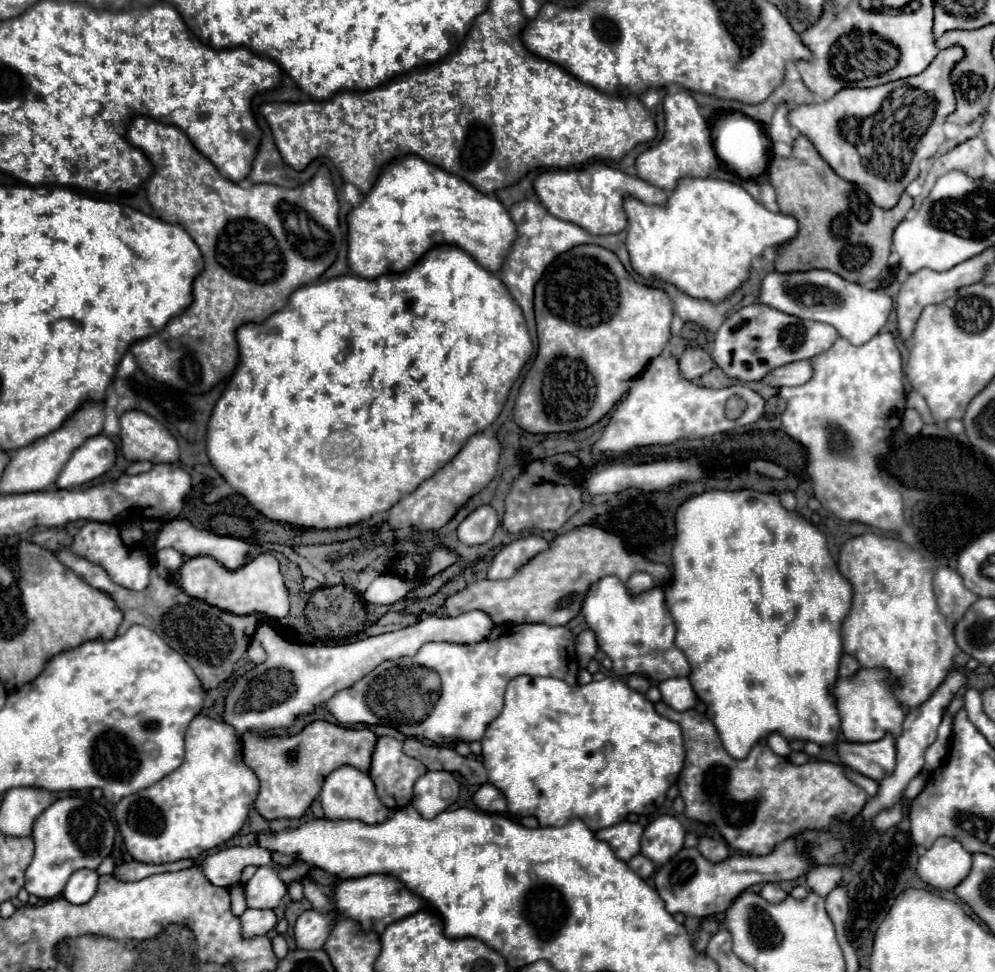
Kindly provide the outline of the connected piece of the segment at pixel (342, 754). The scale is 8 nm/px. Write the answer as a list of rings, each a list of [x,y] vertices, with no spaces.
[[[314,721],[298,735],[290,737],[260,737],[246,733],[242,737],[244,763],[260,781],[260,791],[254,803],[258,813],[268,821],[282,817],[300,819],[318,797],[328,773],[342,765],[352,765],[368,773],[376,741],[378,737],[370,729],[348,729],[326,721]]]

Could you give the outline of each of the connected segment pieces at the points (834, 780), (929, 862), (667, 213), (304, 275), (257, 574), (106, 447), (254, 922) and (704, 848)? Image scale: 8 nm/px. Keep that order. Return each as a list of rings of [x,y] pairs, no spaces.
[[[664,701],[656,703],[656,711],[662,717],[676,721],[684,733],[686,761],[684,761],[684,769],[678,777],[678,789],[680,789],[680,795],[686,805],[686,811],[684,811],[686,817],[700,821],[700,823],[714,825],[714,827],[718,827],[718,819],[720,819],[720,835],[726,839],[726,843],[730,847],[734,847],[742,853],[748,853],[754,857],[768,855],[768,853],[772,853],[772,849],[776,845],[790,839],[792,835],[800,833],[802,829],[828,829],[830,819],[834,819],[834,817],[838,817],[842,821],[850,821],[854,815],[858,815],[862,811],[864,803],[868,801],[866,791],[846,777],[844,767],[840,763],[808,761],[806,765],[800,767],[800,765],[792,765],[784,757],[774,755],[768,745],[754,745],[750,755],[746,759],[738,761],[738,759],[732,759],[724,751],[720,737],[716,733],[716,727],[712,725],[712,721],[706,715],[702,715],[694,709],[674,711]]]
[[[940,837],[928,851],[918,859],[916,875],[920,881],[952,891],[972,869],[972,855],[950,837]]]
[[[680,179],[678,187],[672,191],[668,205],[644,205],[634,197],[626,197],[624,211],[628,215],[628,237],[626,247],[630,253],[632,269],[644,279],[666,281],[694,299],[704,299],[710,303],[720,303],[730,297],[744,281],[752,267],[752,259],[762,257],[764,249],[792,241],[798,235],[798,223],[790,215],[772,213],[764,205],[756,203],[740,185],[722,179]]]
[[[134,117],[130,127],[128,127],[128,141],[138,147],[140,151],[144,151],[144,155],[148,157],[148,161],[152,163],[154,167],[154,175],[148,179],[146,183],[146,193],[148,193],[148,201],[154,209],[154,213],[166,221],[166,223],[176,223],[176,225],[182,225],[188,235],[196,241],[196,245],[200,247],[202,251],[202,257],[204,257],[204,271],[194,279],[194,303],[182,313],[178,315],[176,319],[172,319],[164,331],[160,331],[158,335],[154,337],[148,337],[148,339],[142,339],[142,341],[136,341],[132,347],[130,347],[130,353],[134,355],[138,367],[152,379],[160,381],[160,383],[166,383],[166,385],[176,385],[176,389],[180,391],[188,391],[192,395],[204,395],[208,393],[214,385],[218,385],[222,379],[226,379],[228,375],[234,373],[234,369],[238,367],[238,345],[236,345],[236,329],[240,325],[246,325],[246,323],[264,323],[272,313],[284,309],[284,305],[288,303],[288,297],[302,285],[308,285],[316,279],[320,279],[320,275],[336,261],[336,255],[338,255],[338,249],[342,245],[342,231],[340,231],[340,221],[338,221],[338,213],[340,213],[340,205],[338,205],[338,197],[336,197],[336,189],[332,185],[332,179],[330,179],[330,171],[322,165],[320,171],[306,183],[306,185],[300,185],[296,189],[284,189],[284,187],[276,187],[276,185],[238,185],[238,183],[232,183],[228,179],[224,179],[216,167],[200,153],[196,151],[196,147],[190,143],[190,139],[186,137],[186,133],[176,127],[176,125],[164,125],[160,121],[154,121],[152,117]]]
[[[260,553],[248,559],[242,567],[230,571],[220,565],[212,557],[192,557],[186,559],[180,569],[180,585],[182,589],[196,599],[202,599],[218,609],[236,613],[236,615],[250,615],[262,613],[272,619],[282,619],[288,615],[288,591],[284,587],[284,579],[278,569],[278,561],[270,553]]]
[[[106,435],[86,439],[78,449],[74,449],[54,485],[58,489],[74,489],[104,475],[114,465],[114,451],[116,447]]]
[[[246,909],[240,917],[242,937],[252,939],[252,937],[266,935],[270,929],[276,927],[276,923],[278,923],[276,913],[270,909]]]
[[[702,837],[698,843],[698,849],[700,853],[704,853],[704,857],[708,857],[708,861],[726,861],[730,857],[726,843],[710,837]]]

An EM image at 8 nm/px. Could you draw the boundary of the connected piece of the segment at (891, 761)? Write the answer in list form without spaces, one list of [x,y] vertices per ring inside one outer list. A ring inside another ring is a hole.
[[[886,733],[874,743],[844,741],[838,745],[838,755],[846,767],[874,781],[882,781],[896,767],[896,737]]]

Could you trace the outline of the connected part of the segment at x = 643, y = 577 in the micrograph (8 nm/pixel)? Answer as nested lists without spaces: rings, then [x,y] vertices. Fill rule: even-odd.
[[[634,573],[634,575],[628,579],[626,587],[628,587],[628,591],[630,591],[632,595],[638,595],[638,593],[642,593],[642,591],[652,589],[652,587],[654,587],[654,581],[652,581],[652,577],[650,577],[648,573]]]

